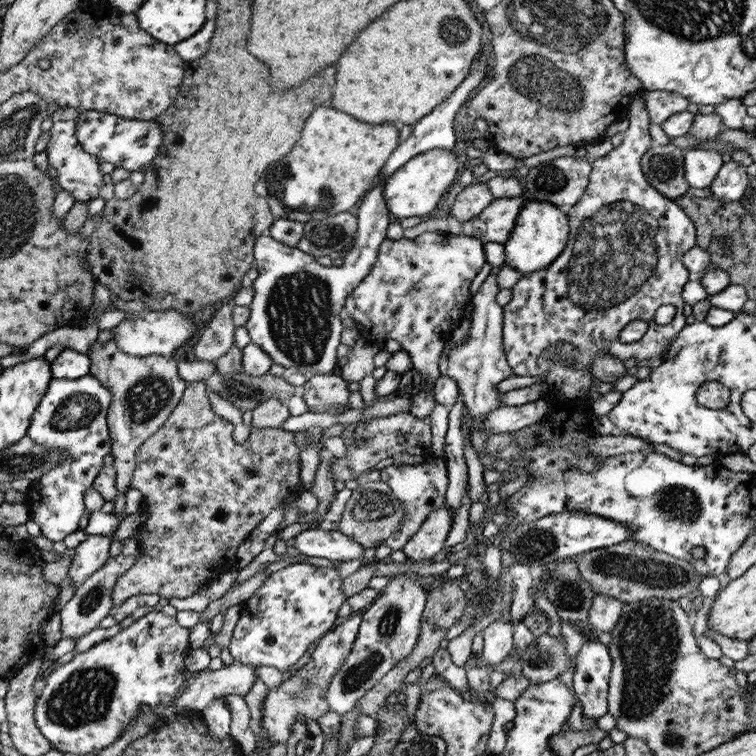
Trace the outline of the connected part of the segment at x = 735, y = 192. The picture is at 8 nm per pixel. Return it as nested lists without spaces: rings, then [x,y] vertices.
[[[730,161],[723,164],[716,178],[710,182],[710,197],[725,201],[742,201],[749,198],[751,185],[747,168],[738,162]]]

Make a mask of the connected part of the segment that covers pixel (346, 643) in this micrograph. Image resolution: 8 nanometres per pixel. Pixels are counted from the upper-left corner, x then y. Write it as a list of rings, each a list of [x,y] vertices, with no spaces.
[[[362,611],[350,614],[347,618],[334,624],[319,640],[310,662],[293,672],[292,676],[284,677],[282,684],[269,686],[269,692],[262,705],[262,726],[263,734],[272,744],[288,740],[290,731],[292,731],[292,723],[296,721],[298,715],[306,715],[308,720],[318,720],[330,710],[328,687],[352,651],[360,623],[362,623]]]

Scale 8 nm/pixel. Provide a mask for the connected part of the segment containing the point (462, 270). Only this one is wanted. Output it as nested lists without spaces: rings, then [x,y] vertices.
[[[424,232],[416,238],[386,239],[378,250],[378,256],[368,276],[348,296],[345,308],[357,323],[360,339],[374,343],[378,351],[387,340],[397,340],[402,349],[410,353],[413,368],[422,378],[421,391],[434,391],[436,380],[441,376],[439,360],[444,343],[460,326],[464,306],[473,299],[470,284],[486,262],[483,242],[476,237],[452,233]]]

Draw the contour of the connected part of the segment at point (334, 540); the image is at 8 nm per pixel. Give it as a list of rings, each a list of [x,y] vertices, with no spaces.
[[[316,526],[300,531],[288,544],[306,556],[326,558],[339,564],[348,560],[361,560],[364,556],[364,547],[354,538],[339,530],[324,532]]]

